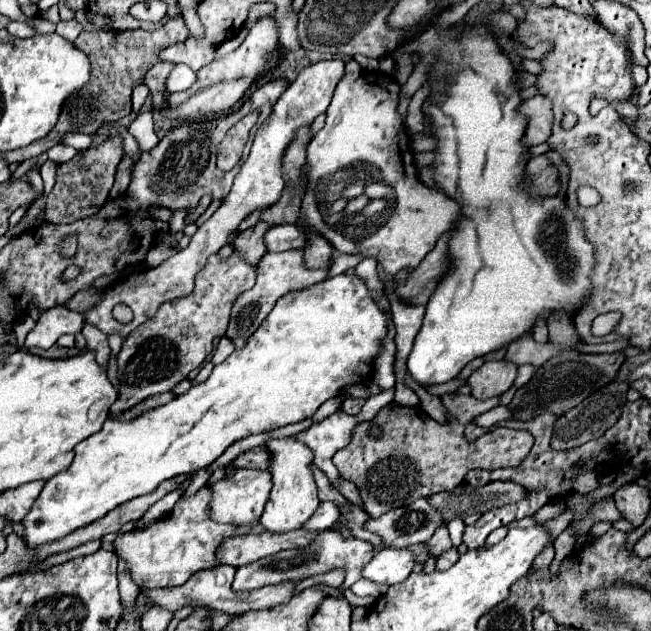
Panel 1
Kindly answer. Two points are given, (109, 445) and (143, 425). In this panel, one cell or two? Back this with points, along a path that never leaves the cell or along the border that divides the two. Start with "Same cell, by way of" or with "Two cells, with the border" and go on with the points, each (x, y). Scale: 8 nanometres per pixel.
Same cell, by way of (126, 441)

